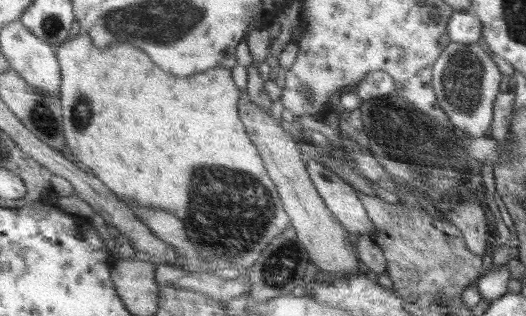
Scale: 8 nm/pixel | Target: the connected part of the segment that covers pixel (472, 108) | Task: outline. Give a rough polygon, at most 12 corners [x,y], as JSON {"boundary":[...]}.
{"boundary":[[483,41],[431,71],[450,126],[486,138],[503,78]]}

